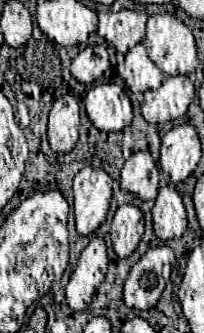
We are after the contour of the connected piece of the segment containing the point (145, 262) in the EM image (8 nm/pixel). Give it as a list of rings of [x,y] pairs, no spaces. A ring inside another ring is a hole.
[[[168,246],[148,248],[132,266],[124,282],[124,302],[128,308],[148,310],[156,306],[162,290],[168,284],[174,252]]]

